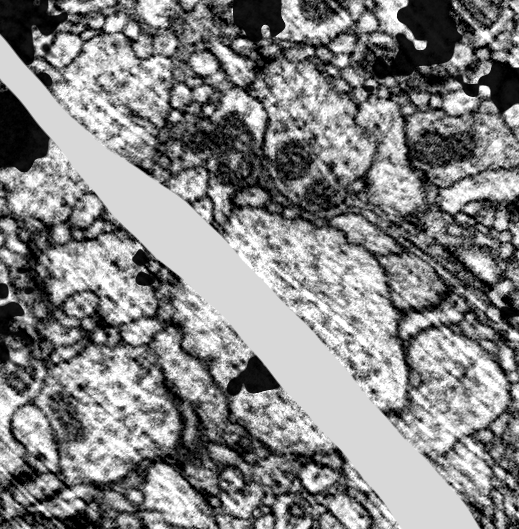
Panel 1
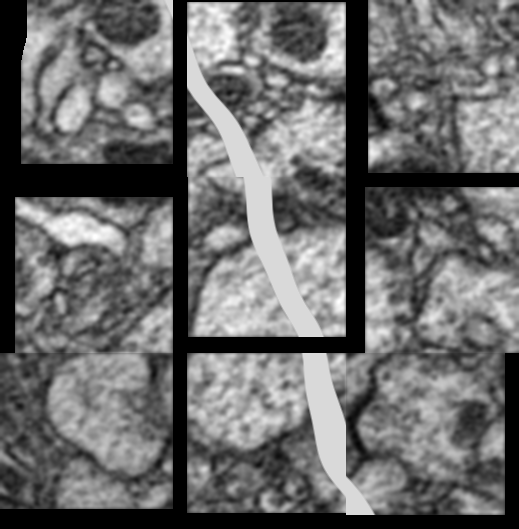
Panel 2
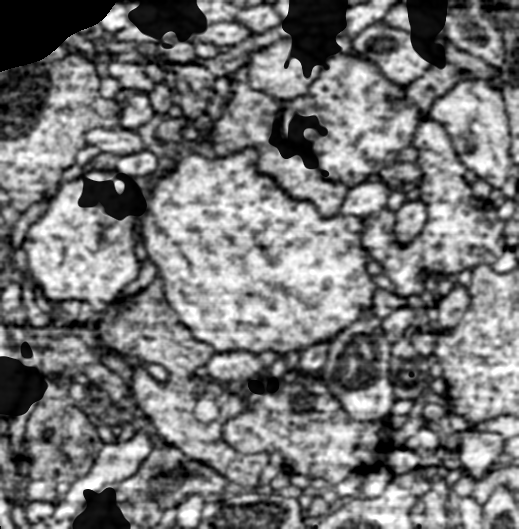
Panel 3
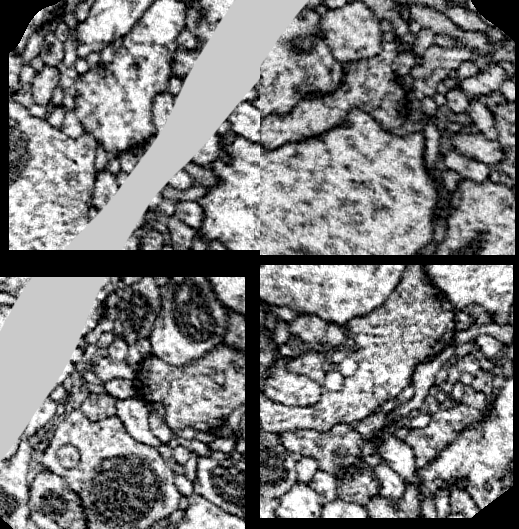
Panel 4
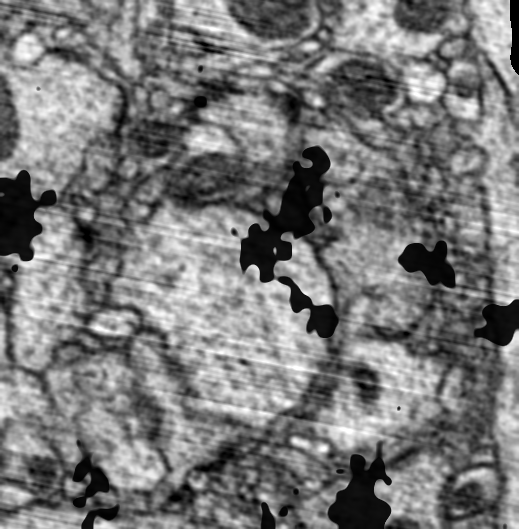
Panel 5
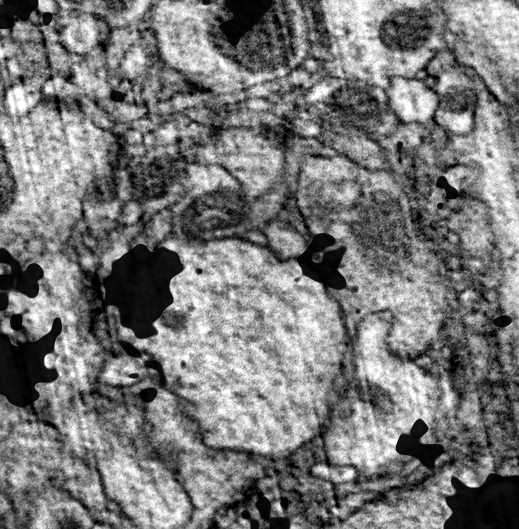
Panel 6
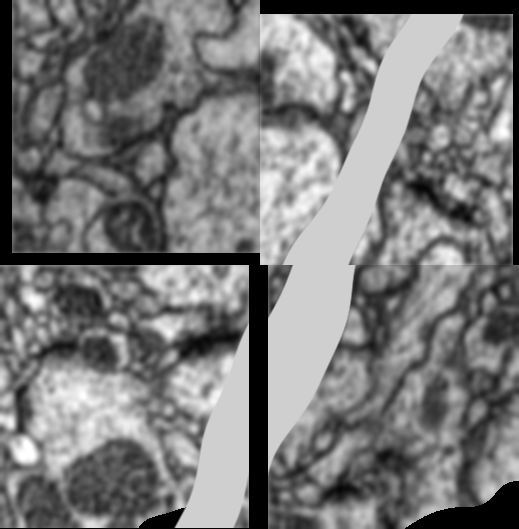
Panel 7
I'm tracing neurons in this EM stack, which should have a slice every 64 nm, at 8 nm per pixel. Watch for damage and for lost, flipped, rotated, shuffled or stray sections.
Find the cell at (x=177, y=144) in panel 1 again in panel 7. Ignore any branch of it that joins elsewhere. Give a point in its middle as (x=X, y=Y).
(x=118, y=319)

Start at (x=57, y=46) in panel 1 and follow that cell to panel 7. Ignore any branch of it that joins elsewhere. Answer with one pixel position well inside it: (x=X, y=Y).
(x=24, y=449)

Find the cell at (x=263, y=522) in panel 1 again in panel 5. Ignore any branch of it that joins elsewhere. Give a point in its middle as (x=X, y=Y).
(x=268, y=483)

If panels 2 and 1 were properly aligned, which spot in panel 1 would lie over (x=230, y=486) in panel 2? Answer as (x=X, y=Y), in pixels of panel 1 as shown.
(x=288, y=481)

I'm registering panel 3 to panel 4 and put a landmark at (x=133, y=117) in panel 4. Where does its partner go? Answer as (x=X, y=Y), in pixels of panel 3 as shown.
(x=439, y=241)

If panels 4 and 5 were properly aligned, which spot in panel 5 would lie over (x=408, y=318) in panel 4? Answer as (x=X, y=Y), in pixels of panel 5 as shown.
(x=368, y=295)

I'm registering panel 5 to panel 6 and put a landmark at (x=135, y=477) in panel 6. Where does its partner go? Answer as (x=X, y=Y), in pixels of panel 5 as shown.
(x=111, y=431)

